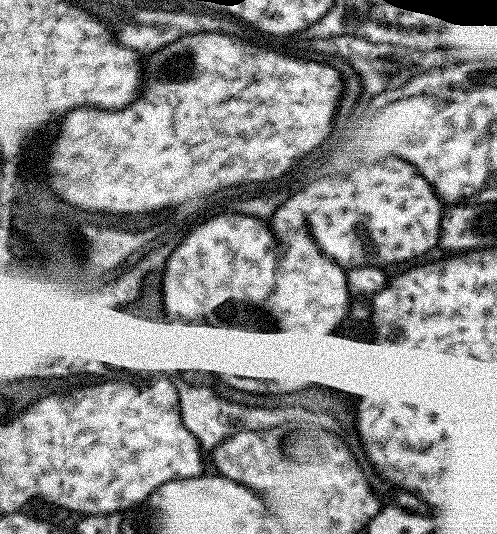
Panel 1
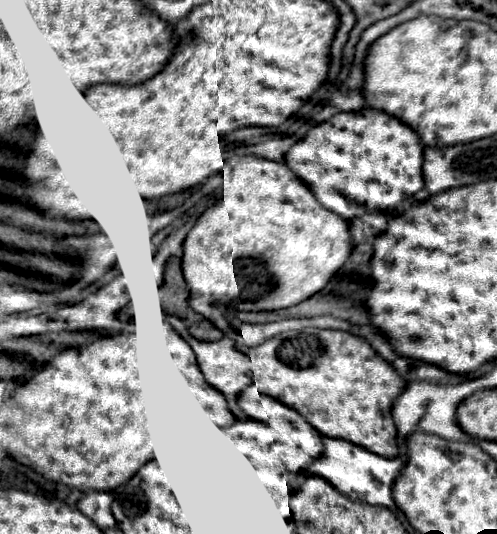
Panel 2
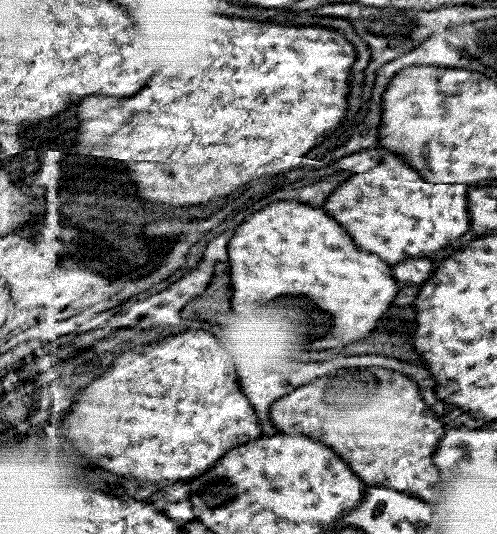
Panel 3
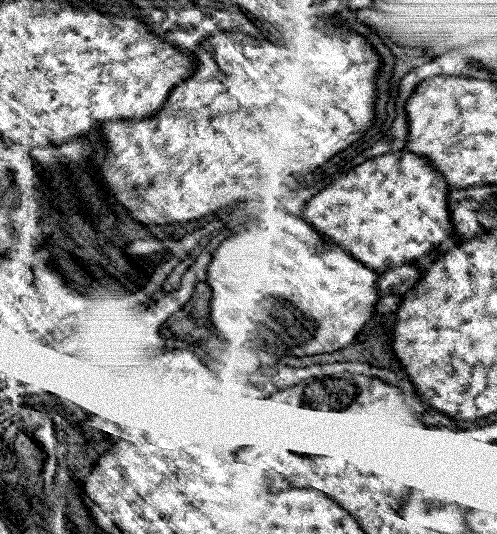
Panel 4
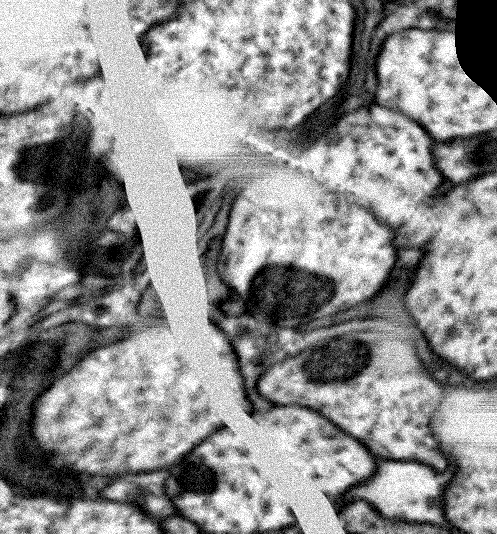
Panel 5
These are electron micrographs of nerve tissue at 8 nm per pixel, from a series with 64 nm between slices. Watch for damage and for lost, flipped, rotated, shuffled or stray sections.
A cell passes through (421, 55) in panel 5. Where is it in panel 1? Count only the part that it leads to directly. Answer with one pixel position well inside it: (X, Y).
(474, 143)

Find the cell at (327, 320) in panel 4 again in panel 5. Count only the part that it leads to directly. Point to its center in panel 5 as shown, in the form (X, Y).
(295, 256)

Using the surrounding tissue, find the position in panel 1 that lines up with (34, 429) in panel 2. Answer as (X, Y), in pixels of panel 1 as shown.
(15, 472)

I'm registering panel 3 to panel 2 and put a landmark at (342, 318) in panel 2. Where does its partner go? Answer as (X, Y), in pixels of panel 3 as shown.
(388, 359)

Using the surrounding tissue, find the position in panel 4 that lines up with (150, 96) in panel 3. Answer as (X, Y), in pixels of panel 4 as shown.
(165, 117)

